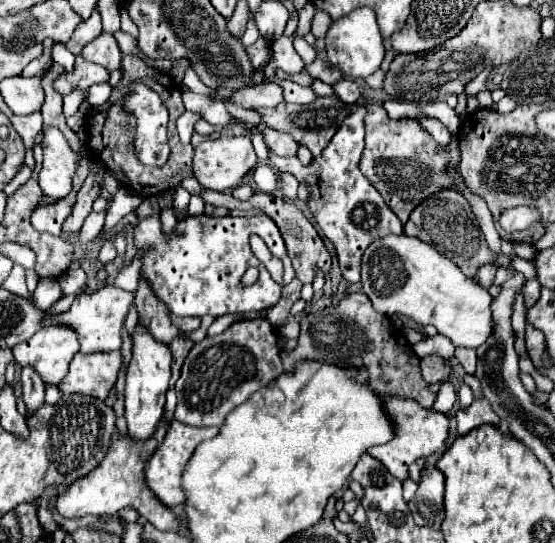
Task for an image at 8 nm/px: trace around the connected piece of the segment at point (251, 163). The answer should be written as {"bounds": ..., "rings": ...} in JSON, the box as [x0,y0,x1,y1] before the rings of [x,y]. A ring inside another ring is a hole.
{"bounds":[192,137,256,191],"rings":[[[218,137],[214,141],[204,141],[198,147],[194,147],[194,159],[192,159],[192,171],[198,183],[206,189],[214,191],[228,191],[240,183],[240,179],[256,167],[256,153],[252,147],[250,137]]]}

